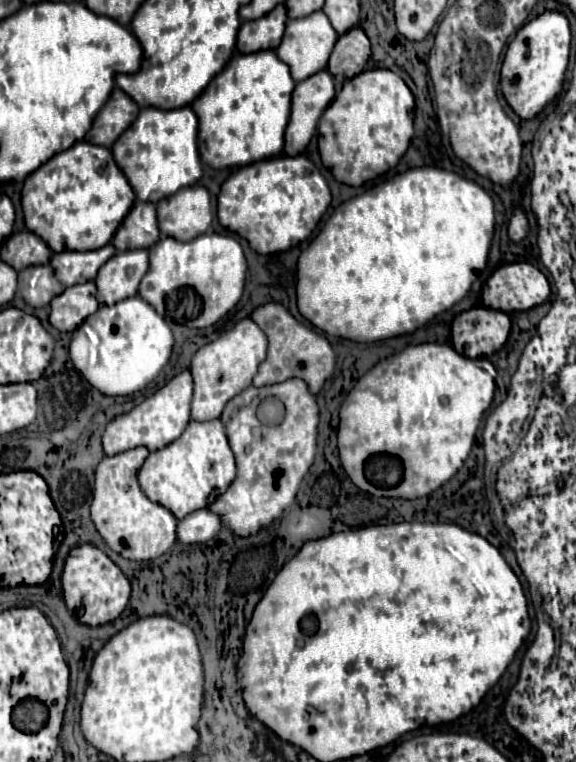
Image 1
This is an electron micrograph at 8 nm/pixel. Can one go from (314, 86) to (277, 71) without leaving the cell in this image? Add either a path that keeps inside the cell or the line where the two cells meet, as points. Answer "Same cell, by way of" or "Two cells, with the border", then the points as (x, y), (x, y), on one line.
Two cells, with the border (283, 153), (284, 136), (286, 135), (286, 128), (290, 119), (290, 106), (296, 82)

